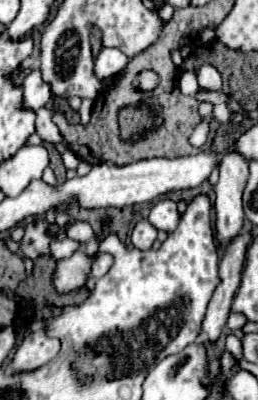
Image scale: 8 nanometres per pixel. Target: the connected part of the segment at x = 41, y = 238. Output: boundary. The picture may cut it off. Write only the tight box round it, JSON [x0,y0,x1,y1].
[21,221,65,257]

